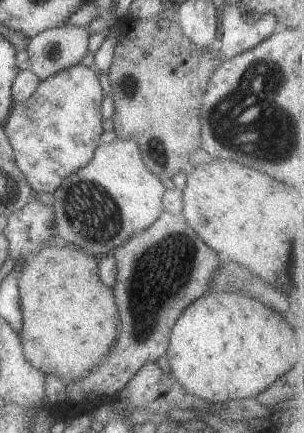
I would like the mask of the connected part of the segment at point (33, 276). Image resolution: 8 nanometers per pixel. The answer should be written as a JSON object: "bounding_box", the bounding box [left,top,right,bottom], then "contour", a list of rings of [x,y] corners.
{"bounding_box":[16,243,119,385],"contour":[[[61,243],[61,246],[47,245],[21,266],[16,276],[21,308],[21,334],[18,338],[25,360],[44,375],[56,376],[66,385],[91,372],[111,350],[119,336],[119,312],[113,304],[111,288],[105,288],[97,280],[97,258],[87,254],[79,247]]]}

